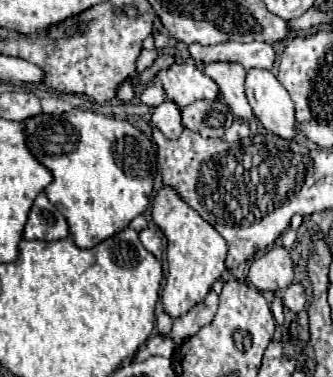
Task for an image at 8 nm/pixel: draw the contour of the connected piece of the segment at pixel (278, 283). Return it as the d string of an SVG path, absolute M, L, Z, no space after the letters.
M279 246L265 252L249 268L251 284L261 292L279 292L293 282L293 262L289 250Z

